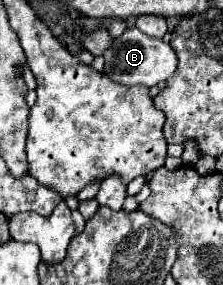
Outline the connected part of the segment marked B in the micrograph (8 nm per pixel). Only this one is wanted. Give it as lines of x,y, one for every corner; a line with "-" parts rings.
138,27
126,29
118,39
112,41
112,49
104,51
104,75
108,75
112,81
132,87
132,85
158,85
160,81
166,81
174,71
176,71
176,53
174,49
164,43
162,39
154,39
148,37
146,33
142,33

